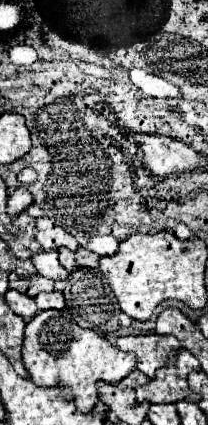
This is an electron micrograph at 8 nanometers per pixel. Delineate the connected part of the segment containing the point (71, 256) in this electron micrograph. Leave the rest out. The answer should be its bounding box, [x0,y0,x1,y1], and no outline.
[59,249,77,273]

